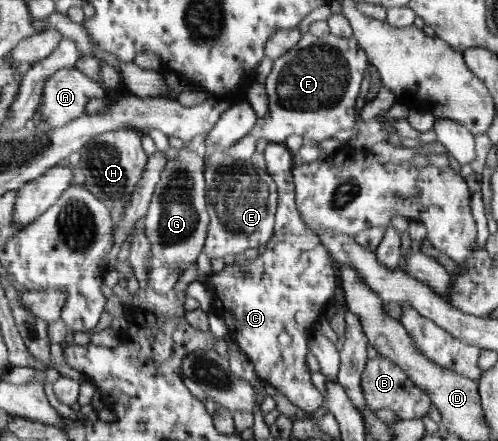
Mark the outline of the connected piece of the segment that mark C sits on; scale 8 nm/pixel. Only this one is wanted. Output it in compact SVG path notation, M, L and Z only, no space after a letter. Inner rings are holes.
M268 143L264 149L267 174L277 185L277 210L275 212L274 234L266 244L264 253L254 259L239 257L233 265L225 265L220 271L212 271L205 282L213 294L212 313L226 319L230 325L230 334L249 358L258 378L268 382L279 390L306 413L312 413L322 406L322 392L312 386L310 372L306 368L306 335L308 328L318 320L322 304L334 296L336 290L336 268L328 256L328 248L303 221L296 206L294 176L294 154L283 143Z

